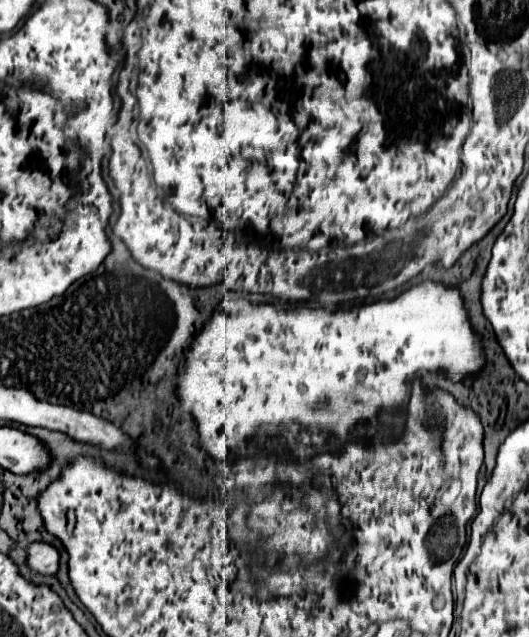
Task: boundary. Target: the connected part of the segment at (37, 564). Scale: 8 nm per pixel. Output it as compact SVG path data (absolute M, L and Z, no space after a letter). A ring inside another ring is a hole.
M33 542L27 546L27 566L43 576L51 576L59 566L59 552L45 542Z

